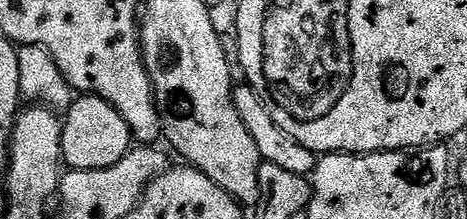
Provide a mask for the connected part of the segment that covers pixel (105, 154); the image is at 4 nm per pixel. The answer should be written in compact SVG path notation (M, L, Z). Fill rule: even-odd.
M80 95L67 106L68 118L65 116L62 121L60 131L60 151L62 161L68 169L105 169L114 163L118 163L118 159L122 159L127 155L128 150L133 148L134 138L130 127L126 123L126 119L122 119L122 115L118 115L115 107L109 101L102 100L101 97L95 95Z

